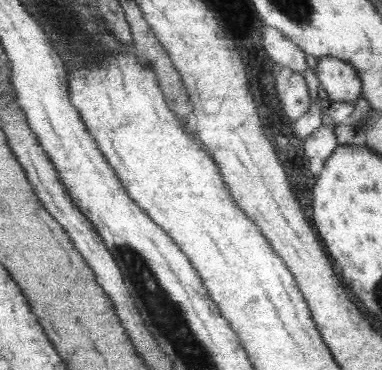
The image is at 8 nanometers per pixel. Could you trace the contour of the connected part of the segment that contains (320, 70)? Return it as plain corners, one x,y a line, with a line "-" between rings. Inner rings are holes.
319,57
316,62
316,74
323,89
330,98
330,102
348,102
355,106
356,100
362,95
362,78
354,66
337,57

